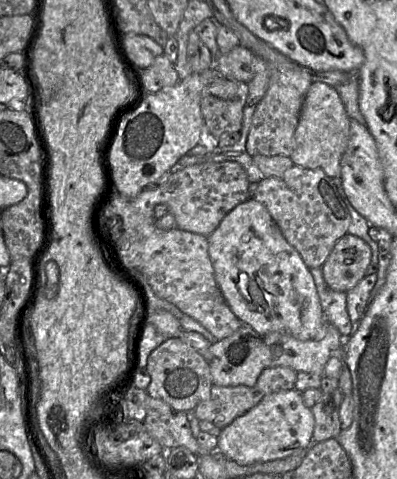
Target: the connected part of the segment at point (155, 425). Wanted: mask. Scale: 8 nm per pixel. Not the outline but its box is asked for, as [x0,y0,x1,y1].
[143,394,211,457]

